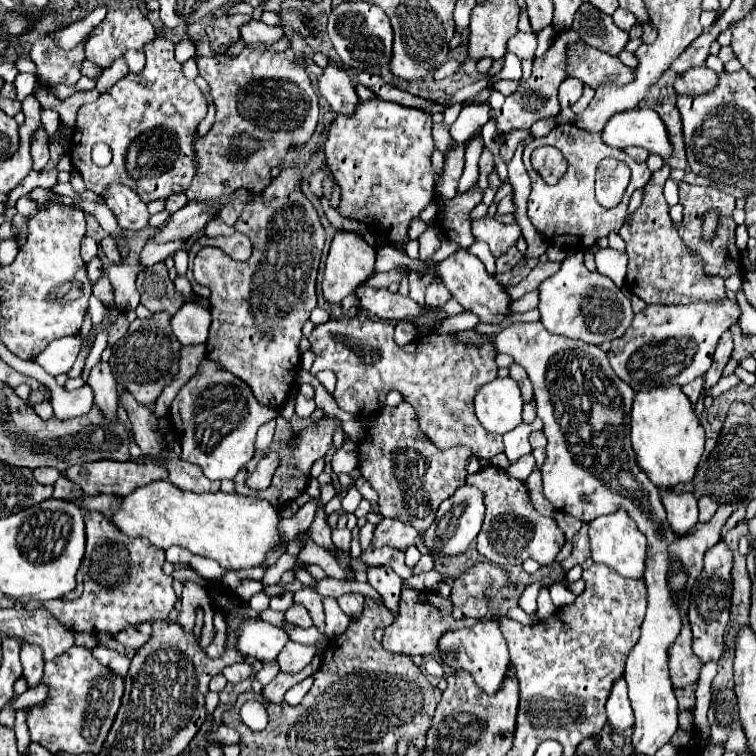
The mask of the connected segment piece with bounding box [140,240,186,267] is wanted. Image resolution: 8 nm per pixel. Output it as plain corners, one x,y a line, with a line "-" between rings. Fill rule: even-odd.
186,240
170,241
170,243
148,243
142,251
142,259
140,265
142,267
152,267
158,261
164,261
168,255
176,253
178,249
182,249
186,245

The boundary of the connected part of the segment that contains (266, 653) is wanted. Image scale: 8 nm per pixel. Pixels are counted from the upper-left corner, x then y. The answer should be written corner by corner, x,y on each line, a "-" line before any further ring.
262,619
242,621
238,627
236,649
260,661
276,661
280,649
288,643
288,635

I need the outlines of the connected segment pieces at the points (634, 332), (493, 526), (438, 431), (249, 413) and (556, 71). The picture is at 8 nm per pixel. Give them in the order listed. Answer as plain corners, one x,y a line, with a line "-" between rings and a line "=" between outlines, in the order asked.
724,297
716,303
698,301
668,307
648,305
644,311
634,315
628,331
620,339
612,341
612,347
608,351
610,365
614,373
634,391
668,385
682,387
708,371
720,335
736,325
740,315
740,305
732,297
=
486,467
474,475
468,475
466,483
472,483
486,493
486,517
476,539
480,555
502,567
522,565
526,559
534,559
540,565
554,563
566,537
552,517
544,517
532,507
528,489
522,481
510,479
504,471
498,471
496,467
=
356,315
316,325
310,335
310,347
316,355
310,373
322,369
336,373
334,399
340,409
356,417
372,417
384,407
386,393
398,389
404,401
416,409
420,429
436,447
466,445
478,459
492,459
504,451
502,437
484,431
472,411
476,391
496,379
498,365
494,359
498,351
492,343
476,347
460,343
454,333
430,333
408,347
398,347
394,343
394,323
=
204,359
198,367
198,373
180,389
169,408
169,421
178,431
178,439
182,443
182,457
184,461
196,463
208,479
234,479
234,475
252,459
254,455
254,441
256,441
256,431
262,423
274,419
278,411
274,413
270,407
264,407
256,403
256,397
252,395
250,387
236,379
234,375
228,375
228,371
220,371
216,363
208,363
=
564,29
556,35
550,49
542,57
534,59
530,79
522,81
522,85
506,97
500,111
490,109
490,119
496,121
498,135
506,135
514,129
530,129
536,121
556,117
560,113
558,87
568,77
576,77
584,85
588,85
590,89
598,89
600,85
606,85
606,83
614,83
614,85
630,83
634,79
634,69
622,65
620,59
612,59
610,55
604,55
602,51
596,51
594,47
588,47
580,39
578,31

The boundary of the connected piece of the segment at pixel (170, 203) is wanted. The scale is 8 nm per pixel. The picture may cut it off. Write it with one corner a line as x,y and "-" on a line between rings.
172,193
168,199
166,199
166,211
172,215
172,213
176,213
178,209
182,209
184,205
188,203
188,197
184,195
184,193

